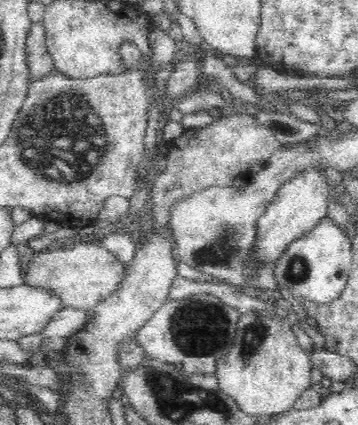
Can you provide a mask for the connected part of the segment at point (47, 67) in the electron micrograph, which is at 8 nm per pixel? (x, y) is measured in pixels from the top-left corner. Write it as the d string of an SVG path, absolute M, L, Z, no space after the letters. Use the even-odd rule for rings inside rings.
M41 21L31 23L30 30L28 31L27 46L29 50L27 65L32 81L55 72L52 55L45 46L44 30L44 23Z

